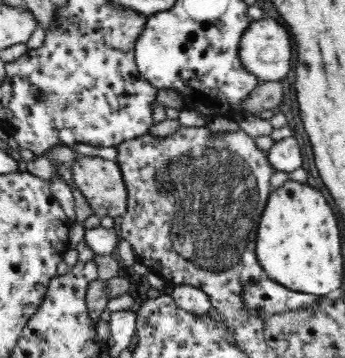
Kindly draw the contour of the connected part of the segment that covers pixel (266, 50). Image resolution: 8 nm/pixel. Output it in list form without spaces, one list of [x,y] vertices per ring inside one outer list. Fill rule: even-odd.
[[[264,18],[251,21],[242,33],[238,43],[239,61],[244,70],[248,70],[258,83],[279,82],[284,79],[292,69],[292,43],[290,43],[290,32],[284,24],[278,23],[273,18]]]

